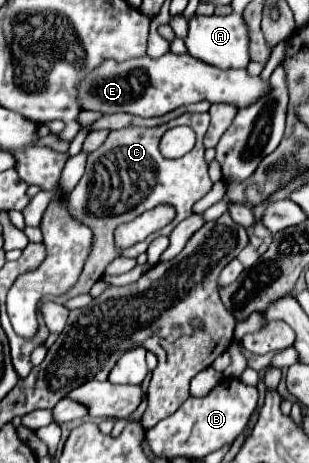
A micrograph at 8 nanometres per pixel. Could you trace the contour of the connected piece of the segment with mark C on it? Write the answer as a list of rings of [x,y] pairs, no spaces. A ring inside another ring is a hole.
[[[183,114],[169,124],[163,124],[159,128],[123,128],[109,132],[107,140],[87,156],[85,174],[75,186],[75,190],[69,194],[69,214],[79,220],[81,224],[89,226],[93,230],[93,242],[89,258],[79,274],[79,280],[75,286],[65,295],[59,297],[59,304],[64,304],[71,296],[89,292],[89,288],[103,276],[105,268],[117,258],[117,256],[129,256],[137,258],[141,252],[147,250],[153,238],[157,236],[169,236],[171,230],[191,216],[191,208],[197,200],[201,200],[211,190],[211,180],[207,174],[205,164],[205,146],[203,136],[209,128],[209,114]],[[175,126],[189,126],[197,134],[197,144],[191,152],[177,160],[163,158],[159,152],[159,140],[165,134],[165,130]],[[159,204],[171,204],[175,208],[175,218],[169,226],[149,236],[149,240],[143,240],[131,248],[117,248],[113,240],[113,232],[119,224],[125,224],[129,220],[135,220],[139,214],[159,206]]]

